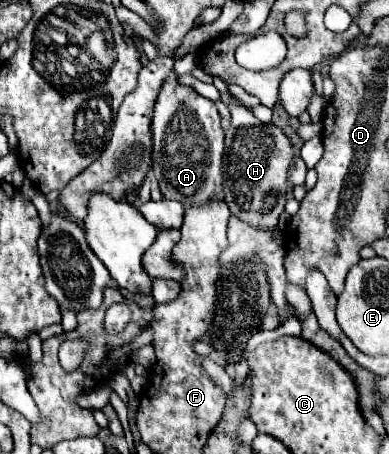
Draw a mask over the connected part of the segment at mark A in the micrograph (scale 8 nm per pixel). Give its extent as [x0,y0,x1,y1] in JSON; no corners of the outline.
[153,71,225,205]

